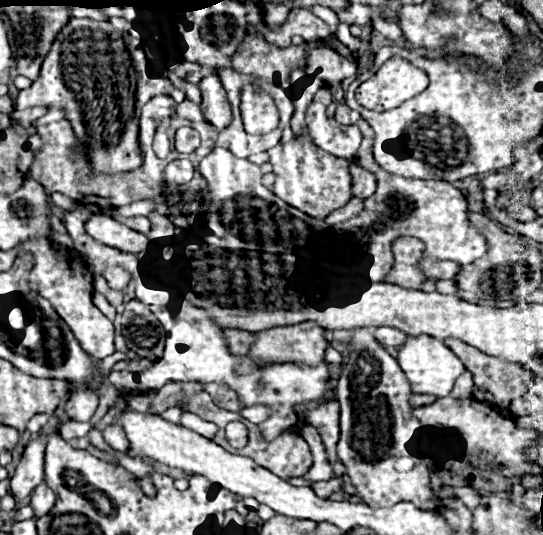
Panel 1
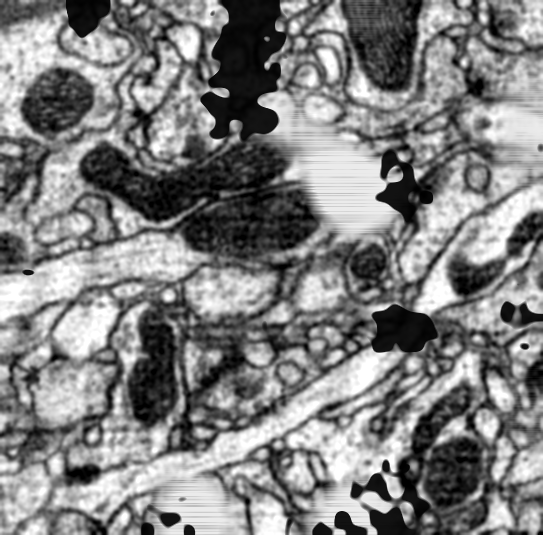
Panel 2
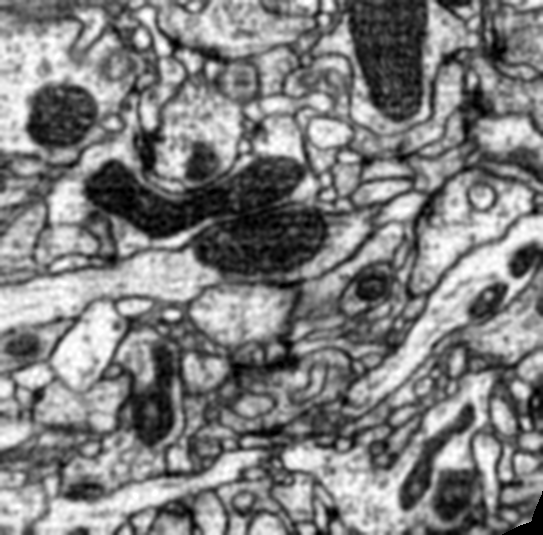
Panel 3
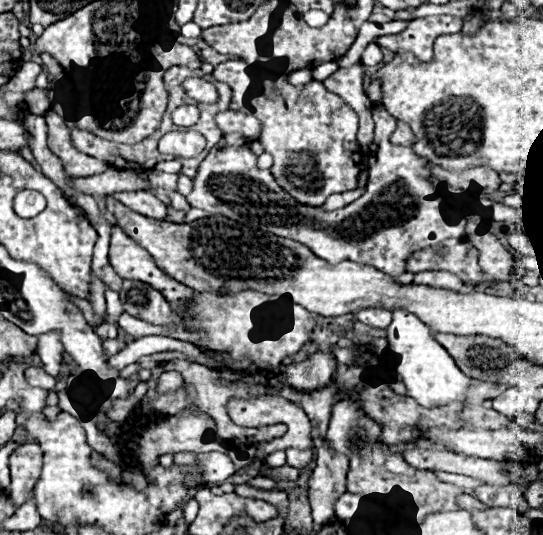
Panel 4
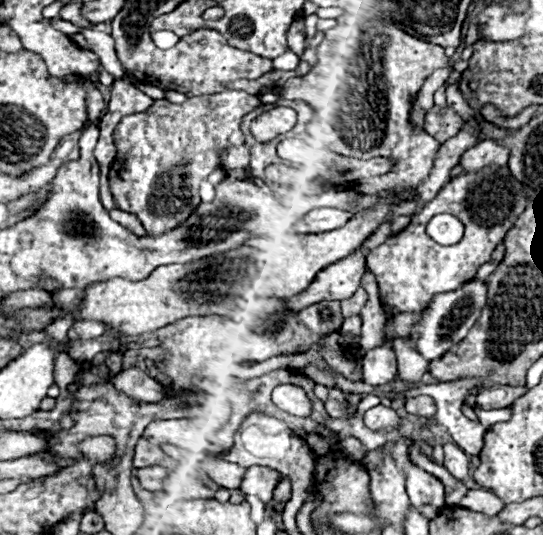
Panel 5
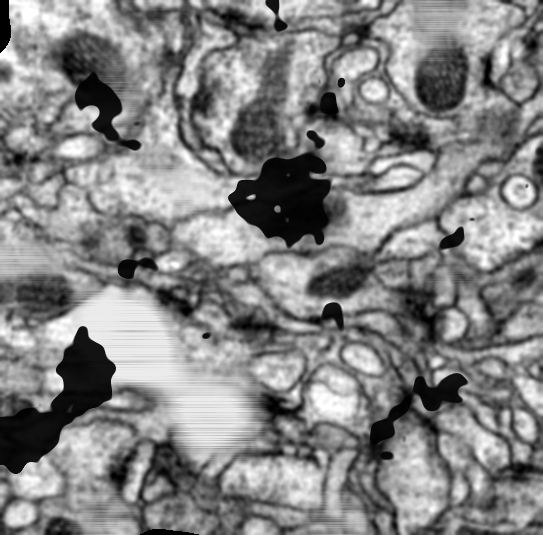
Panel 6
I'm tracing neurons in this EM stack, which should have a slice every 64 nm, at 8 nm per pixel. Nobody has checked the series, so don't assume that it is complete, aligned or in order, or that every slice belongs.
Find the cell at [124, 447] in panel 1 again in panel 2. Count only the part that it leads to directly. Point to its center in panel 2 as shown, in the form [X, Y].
[413, 364]

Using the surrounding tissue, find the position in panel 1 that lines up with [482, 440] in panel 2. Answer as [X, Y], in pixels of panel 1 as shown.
[48, 520]

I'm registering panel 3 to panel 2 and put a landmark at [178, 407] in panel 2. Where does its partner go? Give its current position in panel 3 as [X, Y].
[179, 426]

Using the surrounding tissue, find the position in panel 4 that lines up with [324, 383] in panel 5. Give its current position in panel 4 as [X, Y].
[135, 366]

